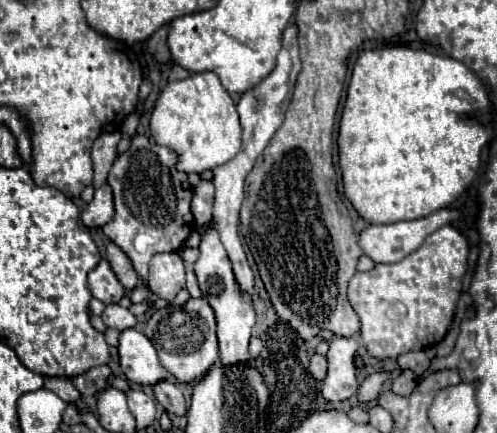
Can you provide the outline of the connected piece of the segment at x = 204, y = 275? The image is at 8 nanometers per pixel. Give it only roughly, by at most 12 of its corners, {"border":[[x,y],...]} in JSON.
{"border":[[201,225],[195,275],[217,317],[221,365],[251,365],[255,311],[217,229]]}

